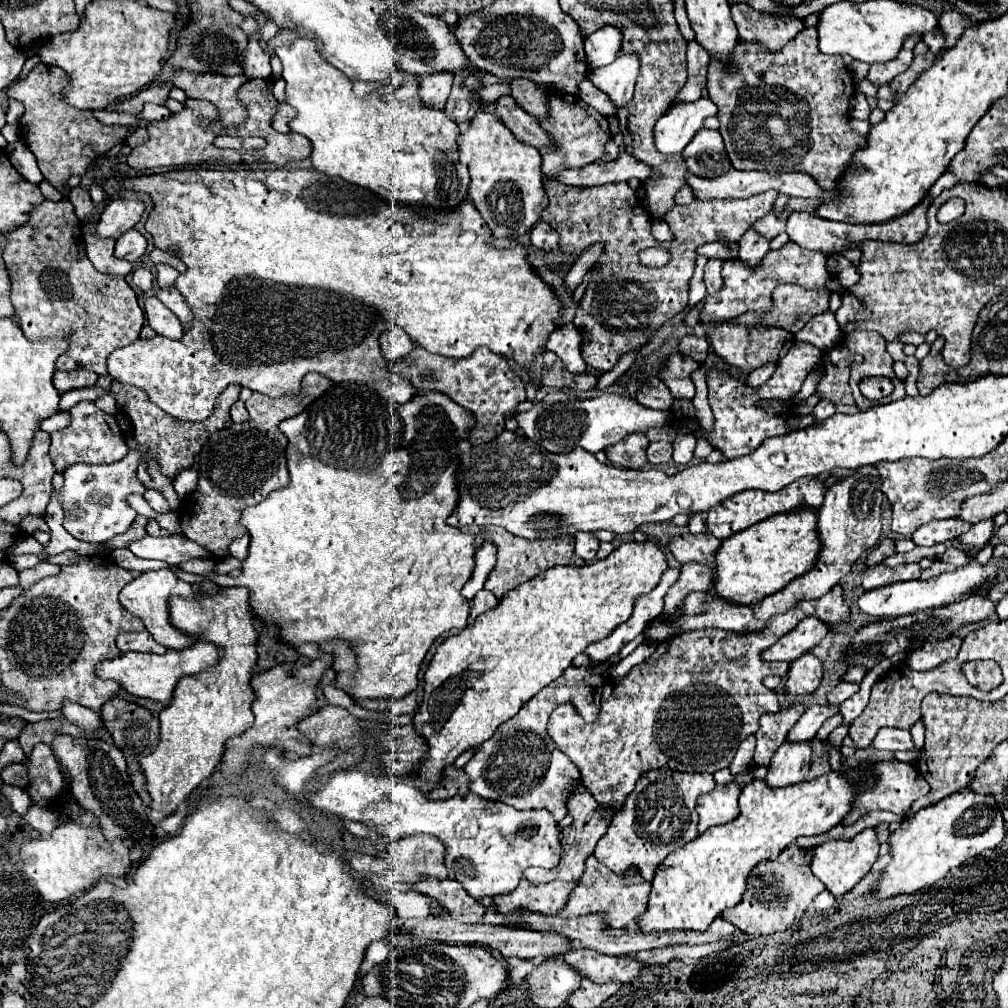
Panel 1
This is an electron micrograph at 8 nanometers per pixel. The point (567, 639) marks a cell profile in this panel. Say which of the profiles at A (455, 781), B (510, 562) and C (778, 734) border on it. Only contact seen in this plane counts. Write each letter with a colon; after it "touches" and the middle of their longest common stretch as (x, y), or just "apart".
A: touches (440, 780)
B: touches (542, 572)
C: apart

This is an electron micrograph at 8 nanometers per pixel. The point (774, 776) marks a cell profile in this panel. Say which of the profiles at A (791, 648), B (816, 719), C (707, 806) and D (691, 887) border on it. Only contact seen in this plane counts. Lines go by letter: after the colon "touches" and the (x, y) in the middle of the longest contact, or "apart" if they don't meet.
A: apart
B: touches (797, 741)
C: apart
D: touches (782, 786)

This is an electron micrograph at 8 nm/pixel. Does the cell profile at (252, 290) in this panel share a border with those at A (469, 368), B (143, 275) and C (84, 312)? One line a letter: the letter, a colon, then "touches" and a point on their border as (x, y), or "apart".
A: touches (463, 356)
B: apart
C: touches (117, 349)

